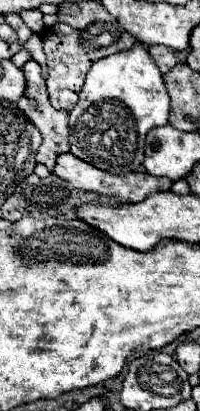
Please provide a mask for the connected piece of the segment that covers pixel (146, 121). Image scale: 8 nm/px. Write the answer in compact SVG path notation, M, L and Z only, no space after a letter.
M134 45L128 51L96 61L86 75L80 99L70 117L70 153L94 167L124 175L142 169L144 139L154 127L168 123L170 101L162 73L148 57L146 47Z

